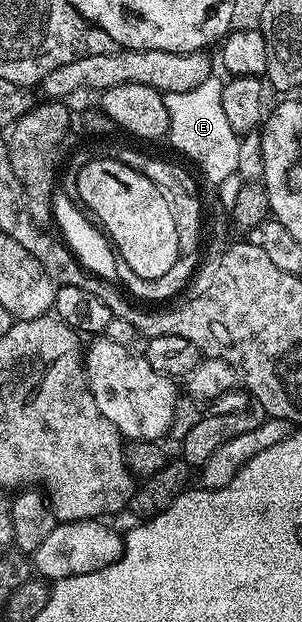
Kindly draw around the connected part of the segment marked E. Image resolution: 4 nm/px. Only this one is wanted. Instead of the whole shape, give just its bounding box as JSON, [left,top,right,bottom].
[163,75,241,185]

